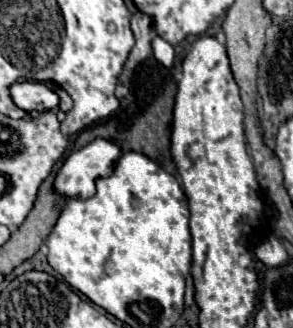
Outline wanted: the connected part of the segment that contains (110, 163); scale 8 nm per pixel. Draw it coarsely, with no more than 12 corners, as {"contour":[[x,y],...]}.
{"contour":[[97,138],[63,162],[55,190],[69,198],[95,194],[123,150]]}

